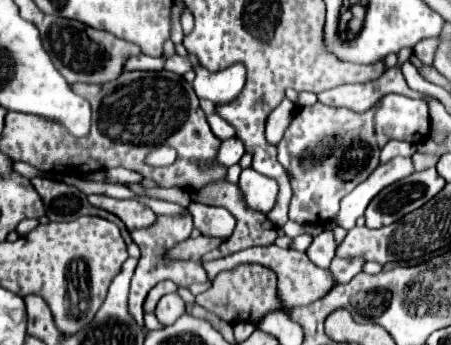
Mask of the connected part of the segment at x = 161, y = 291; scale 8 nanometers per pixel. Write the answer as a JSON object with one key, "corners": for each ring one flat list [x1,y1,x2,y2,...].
{"corners":[[164,280,164,282,158,282,146,296,146,302,144,302,144,310,146,312,154,312,156,308,156,302,164,296,164,294,170,294,170,292,176,292,176,284,172,280]]}

